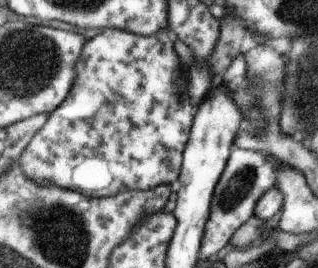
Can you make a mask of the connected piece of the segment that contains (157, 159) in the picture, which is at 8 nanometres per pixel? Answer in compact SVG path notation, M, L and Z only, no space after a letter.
M102 29L84 42L79 58L74 66L76 75L67 96L54 108L43 126L31 137L29 144L23 149L18 158L21 172L33 183L40 187L52 185L60 189L73 191L80 195L93 198L112 197L126 189L146 191L158 184L176 185L182 163L184 144L190 133L195 108L192 107L188 93L188 66L179 60L174 49L174 37L167 29L152 35L136 35L121 29Z

